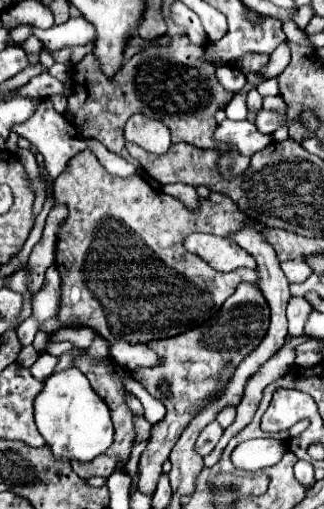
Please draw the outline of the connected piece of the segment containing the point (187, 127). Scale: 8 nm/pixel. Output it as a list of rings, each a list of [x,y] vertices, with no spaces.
[[[169,22],[169,32],[167,32],[167,36],[169,36],[169,44],[167,46],[161,46],[161,44],[157,44],[157,40],[151,40],[151,42],[147,42],[147,48],[141,48],[141,52],[137,52],[123,68],[121,68],[121,72],[117,72],[113,78],[107,78],[103,72],[101,72],[101,68],[99,68],[99,60],[95,58],[95,56],[91,56],[91,54],[87,54],[81,62],[77,62],[77,64],[73,64],[73,94],[67,98],[67,110],[65,110],[65,116],[73,116],[73,126],[83,134],[83,136],[87,136],[87,138],[97,138],[99,142],[103,142],[103,146],[107,146],[111,152],[115,152],[115,154],[119,154],[119,156],[123,156],[125,160],[129,160],[131,164],[137,164],[137,162],[133,162],[133,158],[129,156],[129,152],[125,150],[125,138],[123,138],[123,128],[125,128],[125,122],[127,122],[127,118],[131,116],[131,114],[137,114],[137,112],[145,112],[145,114],[149,114],[151,118],[155,118],[155,120],[159,120],[159,122],[163,122],[169,130],[171,130],[171,140],[177,144],[177,142],[187,142],[187,144],[191,144],[191,146],[195,146],[195,148],[215,148],[215,144],[211,144],[211,134],[213,134],[213,130],[215,130],[215,120],[213,120],[213,112],[215,110],[219,110],[219,108],[223,108],[223,104],[227,104],[229,100],[231,100],[231,92],[227,92],[227,90],[223,90],[221,88],[221,84],[215,80],[215,64],[205,64],[205,60],[203,60],[203,51],[199,46],[195,46],[195,44],[191,44],[185,36],[183,36],[183,32],[179,32],[179,28],[175,28],[171,22]]]

